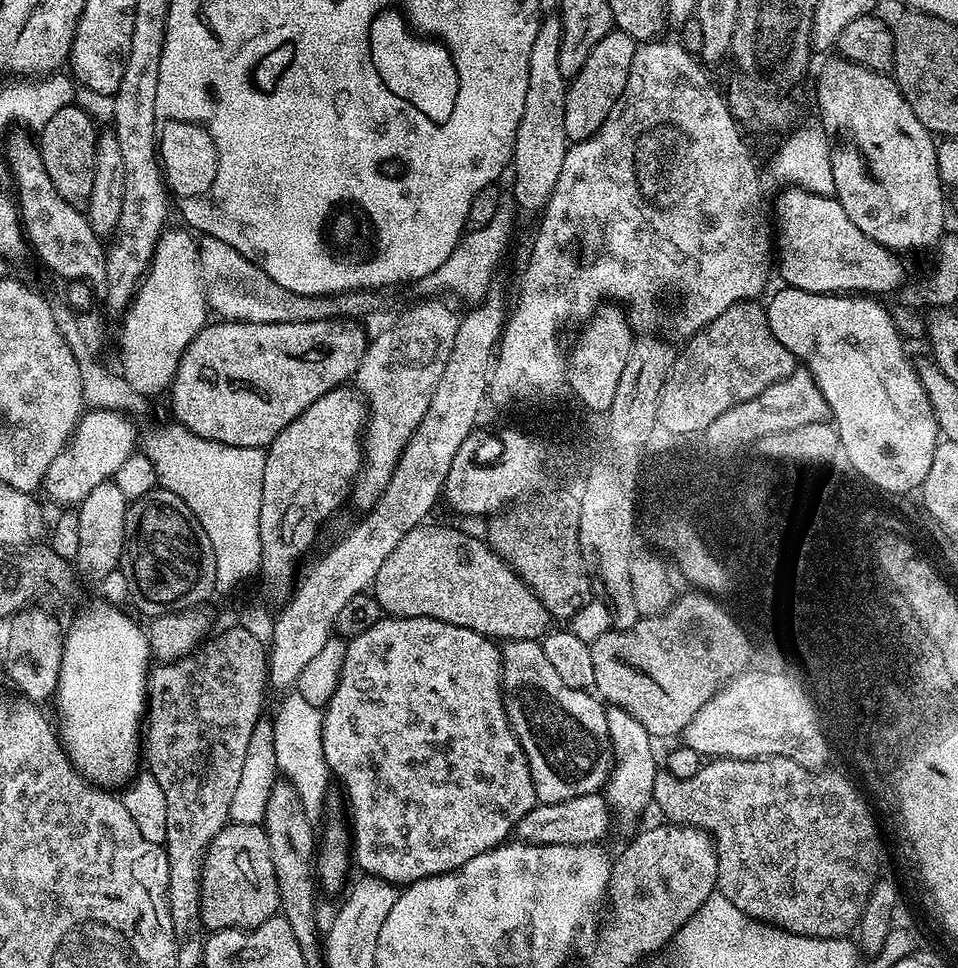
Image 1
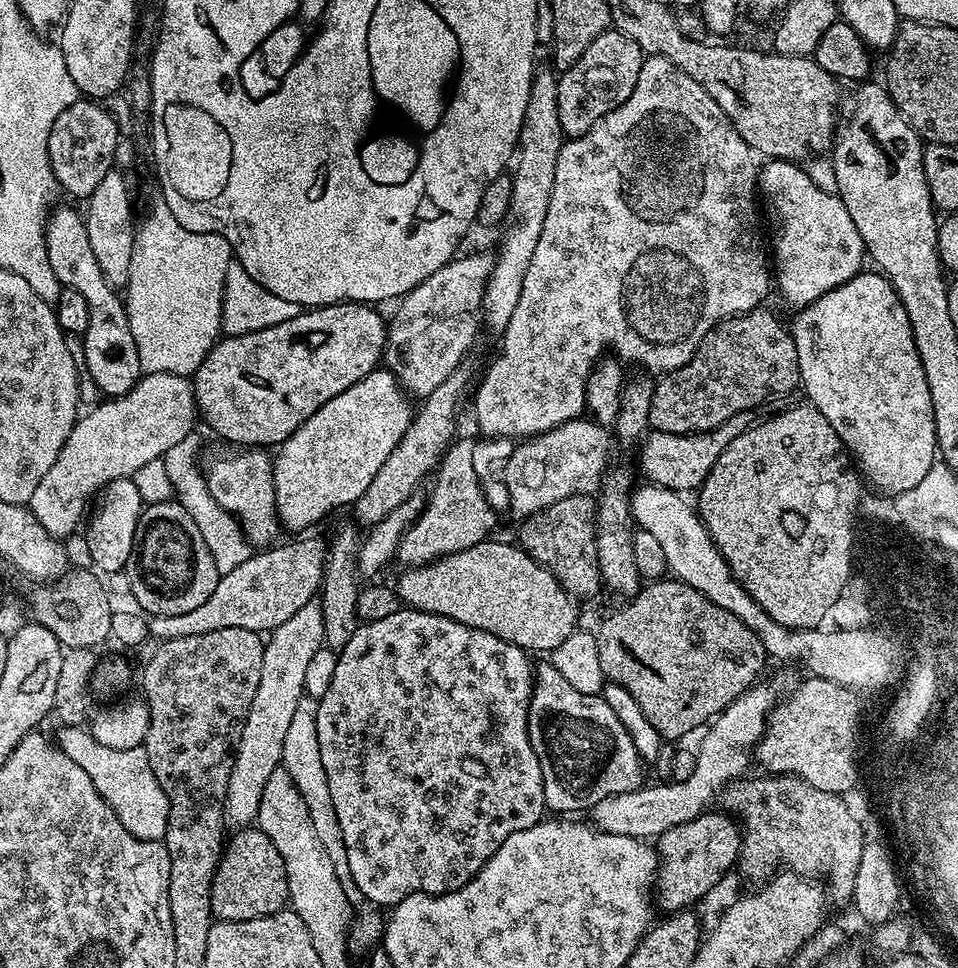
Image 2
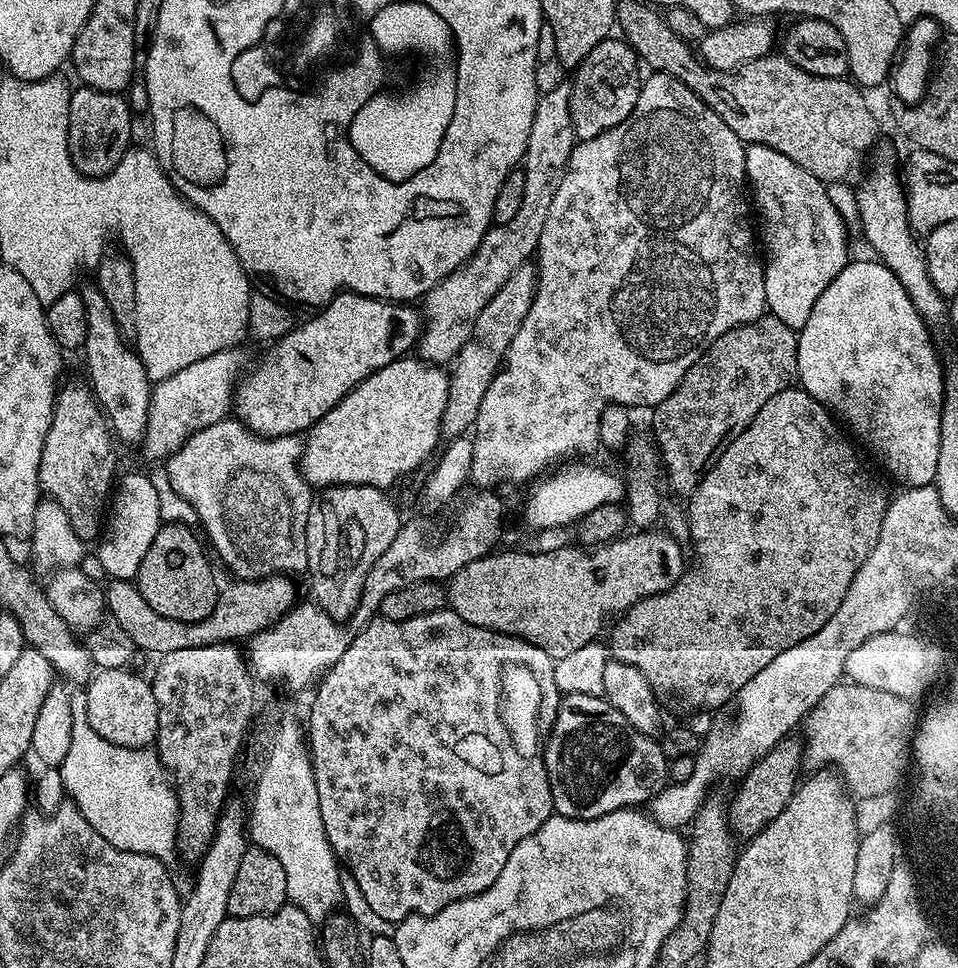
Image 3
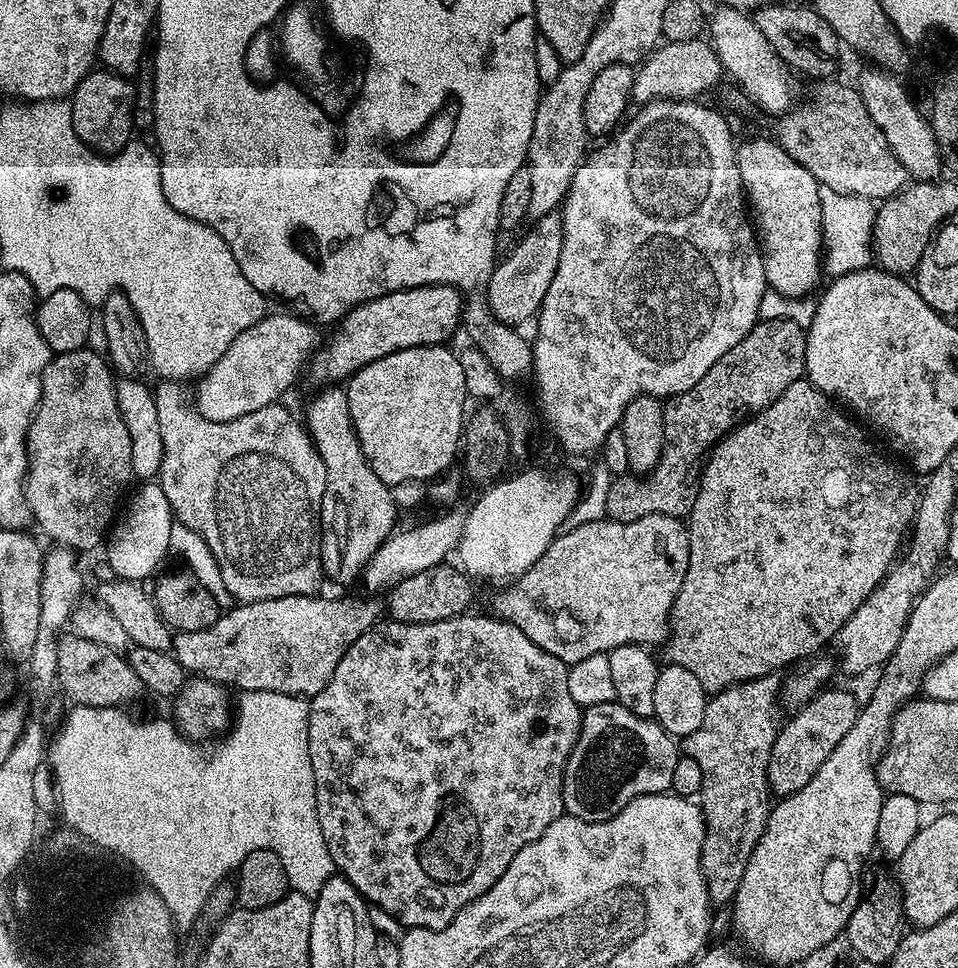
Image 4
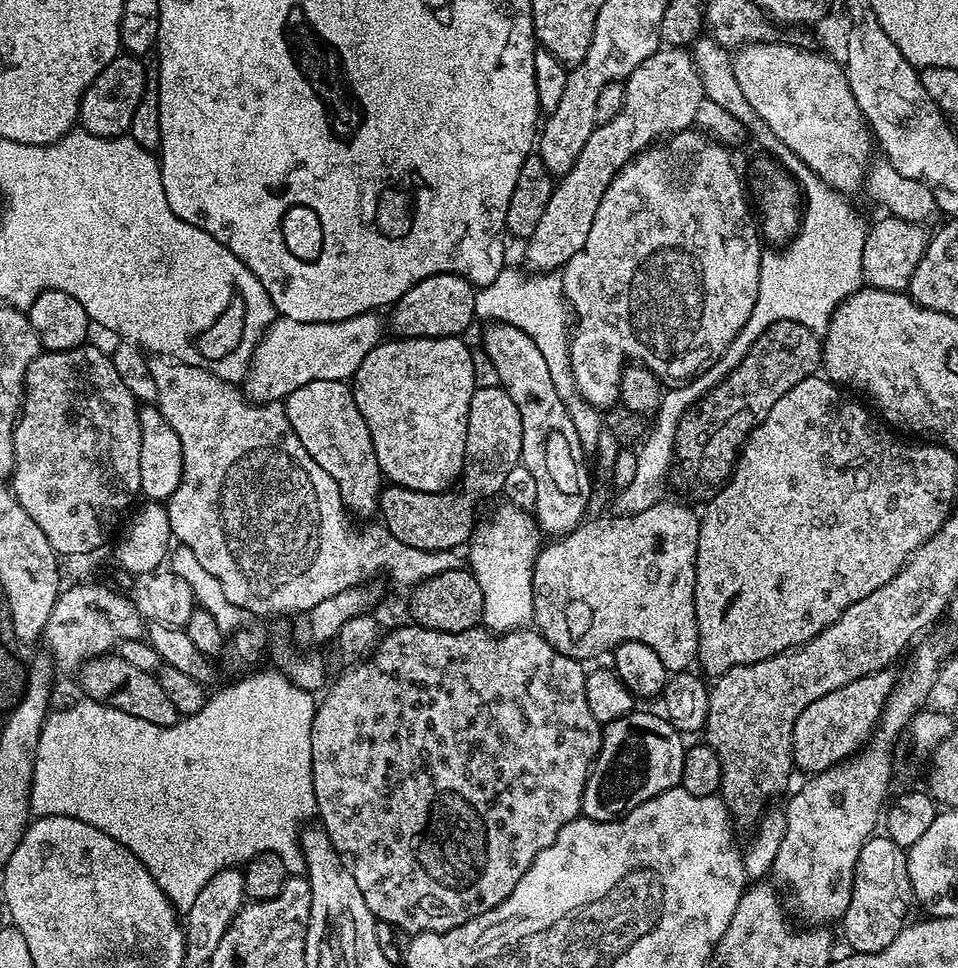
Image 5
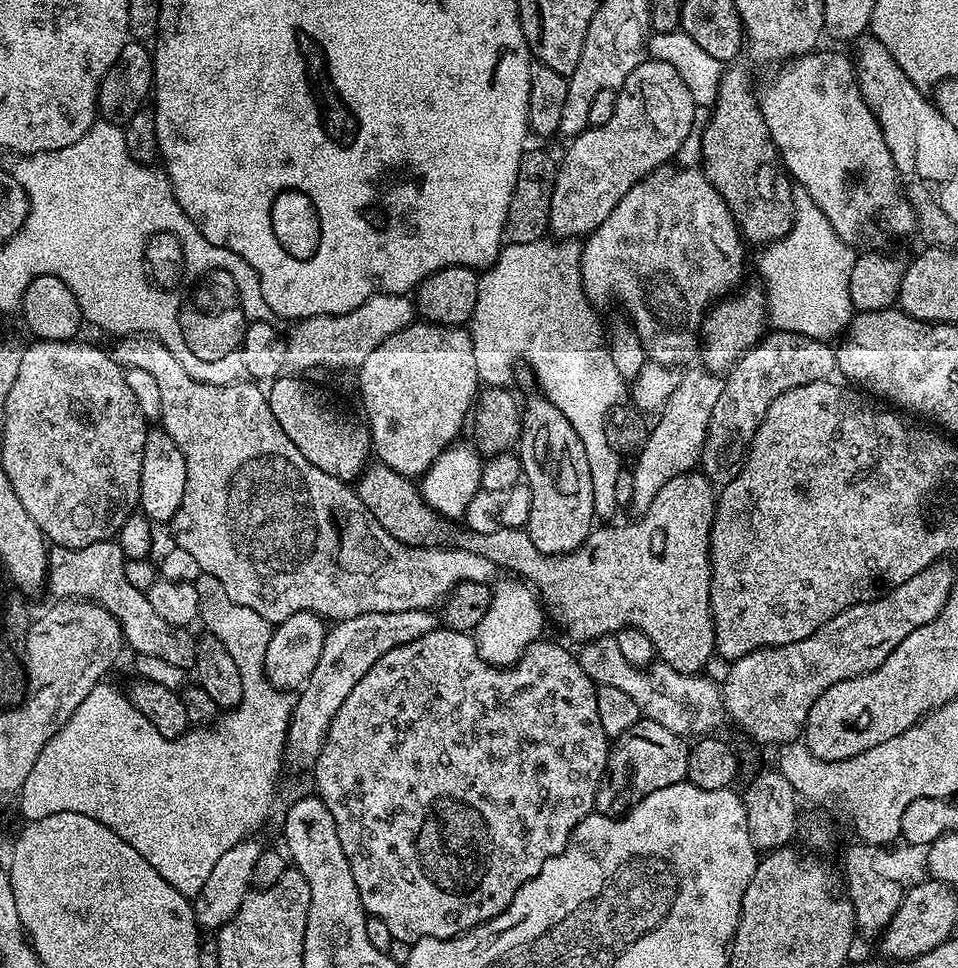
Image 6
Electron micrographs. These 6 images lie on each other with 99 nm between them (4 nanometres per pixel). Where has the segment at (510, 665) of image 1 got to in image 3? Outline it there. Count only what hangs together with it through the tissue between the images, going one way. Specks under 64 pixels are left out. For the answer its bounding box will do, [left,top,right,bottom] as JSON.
[542,694,670,820]

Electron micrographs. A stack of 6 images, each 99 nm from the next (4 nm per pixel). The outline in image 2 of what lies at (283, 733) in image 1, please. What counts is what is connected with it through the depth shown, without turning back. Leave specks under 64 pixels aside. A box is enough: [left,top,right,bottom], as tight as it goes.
[281,694,364,906]

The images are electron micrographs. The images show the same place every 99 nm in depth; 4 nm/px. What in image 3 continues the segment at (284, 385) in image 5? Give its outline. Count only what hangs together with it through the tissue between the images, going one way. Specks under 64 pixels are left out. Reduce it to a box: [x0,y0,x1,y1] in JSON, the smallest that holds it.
[142,346,245,461]

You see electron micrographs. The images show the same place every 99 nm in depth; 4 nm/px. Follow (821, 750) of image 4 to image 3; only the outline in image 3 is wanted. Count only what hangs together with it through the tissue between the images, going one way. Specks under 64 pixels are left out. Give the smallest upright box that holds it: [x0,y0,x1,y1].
[728,734,802,842]

